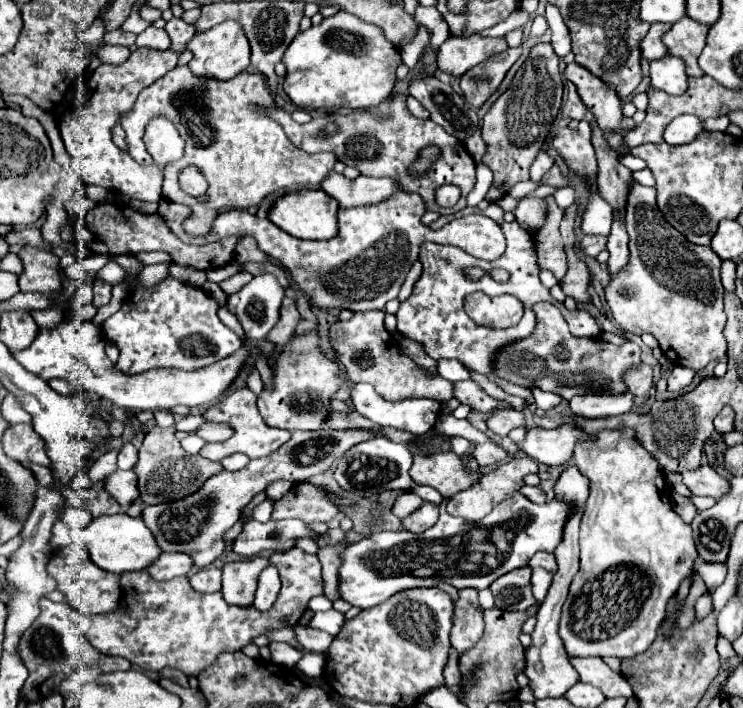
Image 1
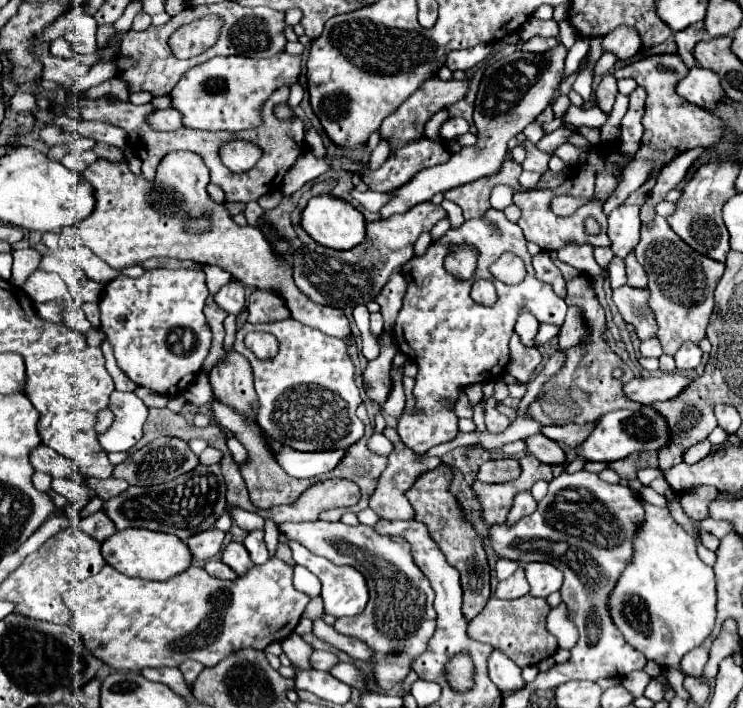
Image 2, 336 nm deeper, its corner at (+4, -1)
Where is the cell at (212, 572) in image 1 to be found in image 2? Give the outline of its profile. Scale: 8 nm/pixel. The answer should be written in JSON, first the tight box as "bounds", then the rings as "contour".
{"bounds":[205,559,237,581],"contour":[[[211,559],[205,563],[205,571],[211,575],[211,577],[217,577],[217,579],[227,579],[227,581],[233,581],[237,577],[237,573],[227,567],[221,559]]]}

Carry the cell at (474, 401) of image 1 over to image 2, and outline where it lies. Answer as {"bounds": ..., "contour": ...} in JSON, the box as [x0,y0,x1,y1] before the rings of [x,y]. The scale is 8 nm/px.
{"bounds":[485,399,509,433],"contour":[[[489,399],[487,403],[485,403],[485,423],[487,423],[487,431],[491,431],[491,433],[501,433],[501,431],[505,431],[507,427],[509,427],[509,417],[505,417],[505,415],[501,415],[497,409],[495,409],[495,405],[497,405],[497,401],[495,399]]]}

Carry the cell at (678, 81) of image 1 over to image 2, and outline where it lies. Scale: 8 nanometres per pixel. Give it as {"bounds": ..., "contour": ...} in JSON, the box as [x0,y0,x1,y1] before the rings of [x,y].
{"bounds":[677,67,727,111],"contour":[[[695,67],[685,79],[679,81],[677,93],[689,103],[713,111],[727,95],[719,83],[719,77],[711,69]]]}

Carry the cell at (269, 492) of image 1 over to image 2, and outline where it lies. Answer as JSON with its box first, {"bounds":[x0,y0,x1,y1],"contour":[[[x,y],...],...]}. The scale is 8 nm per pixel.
{"bounds":[227,436,248,466],"contour":[[[231,436],[227,439],[227,446],[238,466],[245,463],[248,457],[247,451],[235,437]]]}

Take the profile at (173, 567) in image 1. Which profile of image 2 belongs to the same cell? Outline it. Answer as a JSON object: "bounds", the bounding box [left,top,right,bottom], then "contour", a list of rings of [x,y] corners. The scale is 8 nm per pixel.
{"bounds":[187,527,225,561],"contour":[[[213,527],[213,529],[207,529],[205,533],[197,533],[195,537],[189,537],[187,545],[195,555],[195,561],[207,561],[221,551],[223,537],[225,533]]]}

